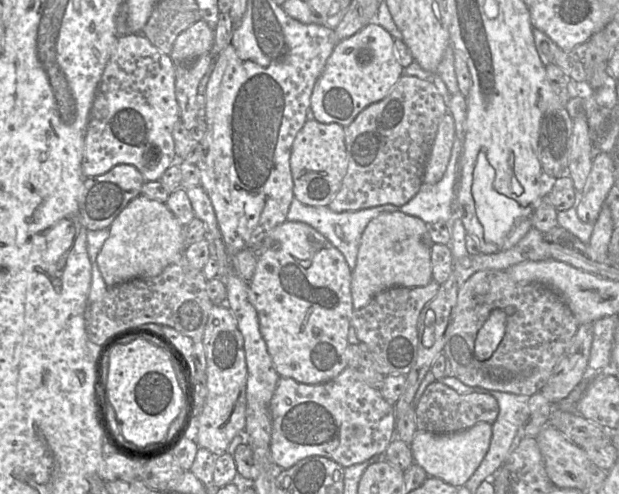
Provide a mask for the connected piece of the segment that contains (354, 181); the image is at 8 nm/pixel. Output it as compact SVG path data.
M403 74L384 99L367 106L344 127L348 167L329 209L334 212L356 211L386 204L402 206L409 202L423 184L425 162L439 122L447 112L447 104L433 82Z

